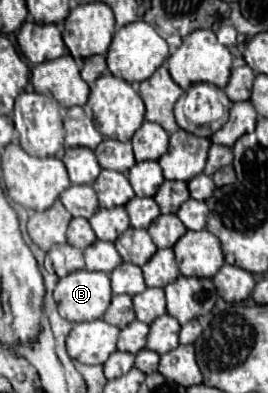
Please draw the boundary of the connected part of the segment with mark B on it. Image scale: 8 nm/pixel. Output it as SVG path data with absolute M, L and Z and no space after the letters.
M74 271L62 277L54 289L60 315L72 323L100 319L110 297L110 277L104 271Z

